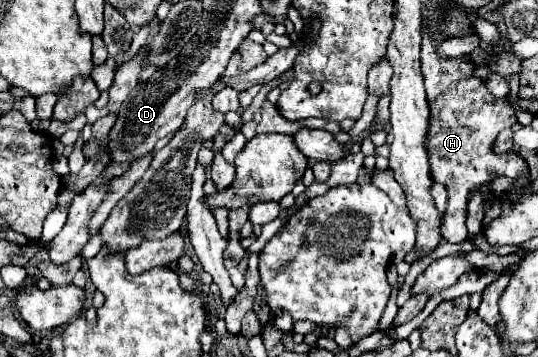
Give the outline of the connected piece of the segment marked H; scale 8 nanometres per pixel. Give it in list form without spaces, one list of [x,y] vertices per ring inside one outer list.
[[[423,35],[421,47],[421,69],[427,87],[427,99],[431,103],[429,117],[429,133],[427,133],[427,149],[431,163],[431,177],[437,183],[447,187],[447,209],[443,217],[443,237],[449,243],[463,243],[467,235],[465,227],[465,209],[467,209],[467,193],[471,187],[477,187],[491,177],[515,177],[517,163],[513,153],[493,153],[493,143],[503,129],[515,125],[515,109],[505,101],[497,99],[485,87],[485,81],[473,77],[475,65],[467,61],[467,57],[457,59],[439,59],[435,51],[437,39],[431,35]]]

